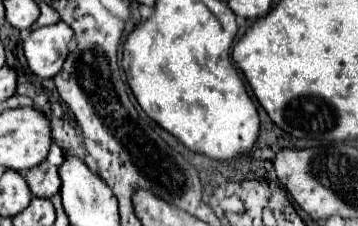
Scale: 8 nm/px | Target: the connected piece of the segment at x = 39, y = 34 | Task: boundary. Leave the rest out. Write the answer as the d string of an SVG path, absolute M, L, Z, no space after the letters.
M66 22L28 32L24 38L24 54L30 70L40 78L54 78L68 56L72 36L72 28Z

